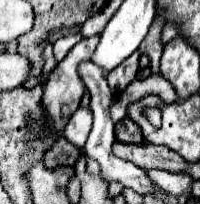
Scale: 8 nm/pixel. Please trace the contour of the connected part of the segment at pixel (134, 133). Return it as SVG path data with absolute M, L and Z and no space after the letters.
M125 117L121 122L115 124L115 136L116 140L124 143L146 143L139 126L128 117Z

